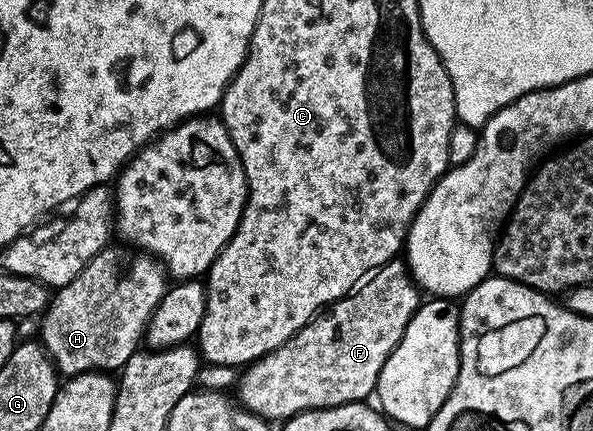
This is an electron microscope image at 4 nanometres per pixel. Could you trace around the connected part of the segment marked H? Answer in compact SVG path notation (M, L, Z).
M106 246L67 286L52 293L49 307L39 320L39 340L62 377L84 372L116 373L142 347L145 327L165 293L167 273L156 256L142 251L133 255L137 256L120 268L120 254L113 246Z

